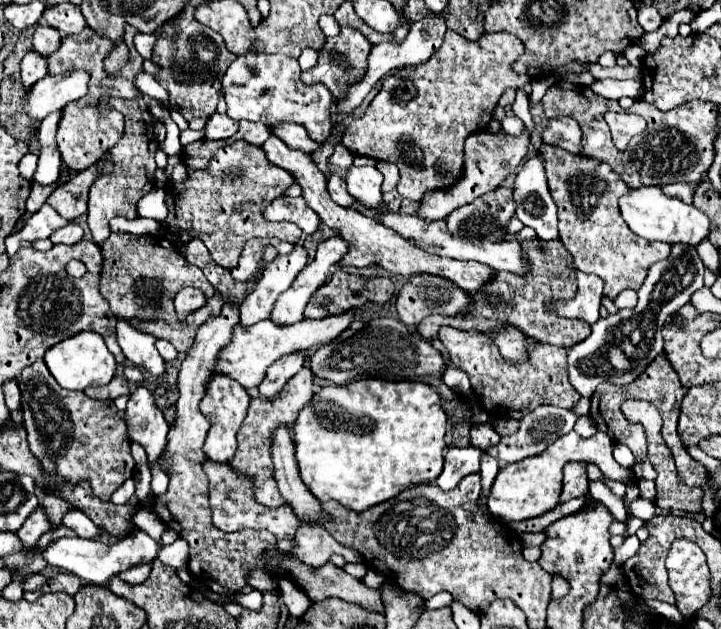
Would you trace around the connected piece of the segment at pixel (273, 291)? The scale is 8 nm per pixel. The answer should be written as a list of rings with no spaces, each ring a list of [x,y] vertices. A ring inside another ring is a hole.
[[[295,246],[291,254],[279,256],[275,264],[267,266],[257,288],[243,300],[241,308],[241,326],[253,326],[255,322],[267,320],[281,292],[285,292],[295,276],[305,268],[307,252],[301,246]]]

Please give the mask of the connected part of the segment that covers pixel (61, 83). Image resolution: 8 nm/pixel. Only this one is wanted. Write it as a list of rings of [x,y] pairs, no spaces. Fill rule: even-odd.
[[[83,70],[41,78],[27,90],[23,98],[25,114],[39,124],[51,112],[57,112],[71,100],[85,96],[87,82],[89,82],[89,74]]]

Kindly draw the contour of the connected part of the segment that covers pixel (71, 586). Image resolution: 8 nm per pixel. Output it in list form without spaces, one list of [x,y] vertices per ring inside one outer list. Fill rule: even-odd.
[[[59,574],[47,582],[45,594],[47,592],[65,592],[69,596],[75,596],[75,592],[79,592],[81,586],[83,586],[81,578],[77,578],[73,574]]]

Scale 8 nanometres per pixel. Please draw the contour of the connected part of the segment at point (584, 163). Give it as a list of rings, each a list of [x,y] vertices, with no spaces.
[[[543,144],[539,152],[545,156],[549,190],[559,206],[559,240],[573,256],[575,266],[581,272],[599,276],[605,282],[603,294],[609,298],[615,298],[625,288],[639,290],[647,278],[647,268],[659,260],[665,260],[671,252],[671,246],[665,242],[643,240],[629,230],[619,210],[619,198],[631,188],[613,170],[609,170],[607,182],[601,160],[571,154],[550,144]]]

